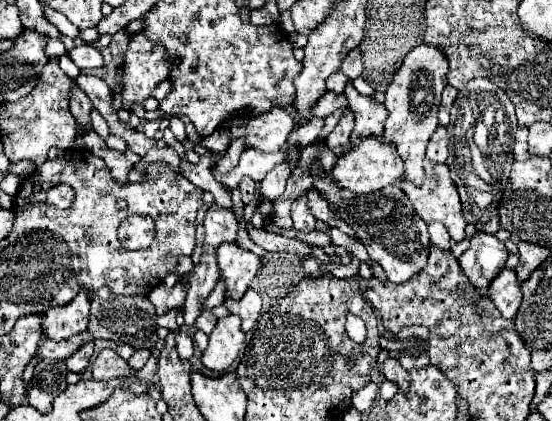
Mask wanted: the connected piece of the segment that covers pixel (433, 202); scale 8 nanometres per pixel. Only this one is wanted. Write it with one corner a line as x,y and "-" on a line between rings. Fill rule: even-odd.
425,159
425,181
423,181
423,185
417,187
415,183
403,179
403,181
401,181
401,189
407,193
407,197
409,197
409,201
413,203
417,215
419,215
425,223
441,221
441,223
447,227
447,231
449,231
449,235
451,235
453,241
461,241
461,239
465,237
465,225
467,225
467,221
465,221
465,217
463,217
463,207
461,207
461,201
459,201
457,187
455,187
455,183
451,181
449,169
447,169
445,165
433,163
433,161
429,161
429,159

